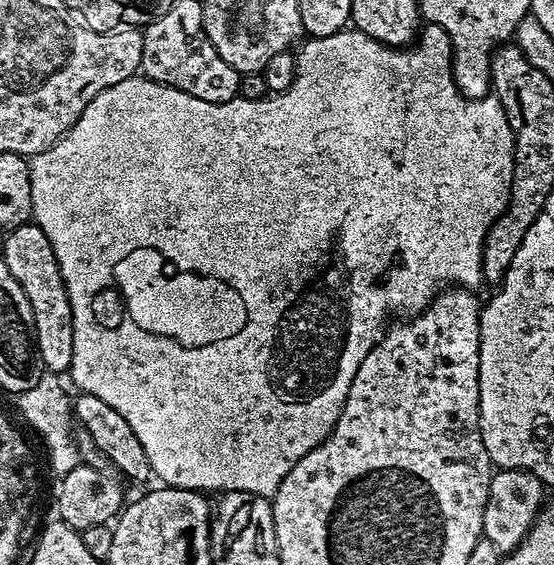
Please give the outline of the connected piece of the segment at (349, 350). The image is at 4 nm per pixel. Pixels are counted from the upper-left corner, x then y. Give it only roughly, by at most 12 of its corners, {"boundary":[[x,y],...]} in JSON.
{"boundary":[[453,42],[99,92],[31,174],[68,377],[272,499],[482,285],[514,130]]}

